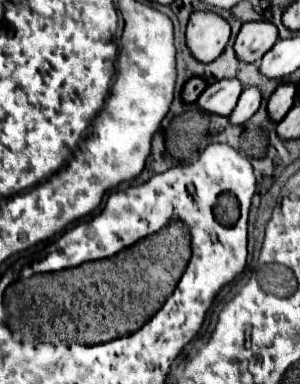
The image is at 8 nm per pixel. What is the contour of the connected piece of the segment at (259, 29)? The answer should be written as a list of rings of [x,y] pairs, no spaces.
[[[267,21],[245,23],[235,39],[235,55],[245,63],[259,63],[261,57],[277,43],[277,27]]]

